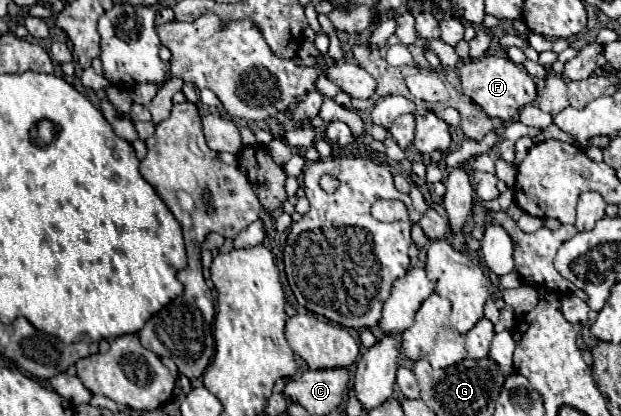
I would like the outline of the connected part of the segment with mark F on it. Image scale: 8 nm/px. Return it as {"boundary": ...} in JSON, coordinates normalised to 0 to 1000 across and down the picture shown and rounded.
{"boundary":[[[784,127],[781,137],[746,151],[739,161],[739,190],[742,190],[742,219],[749,228],[755,228],[787,281],[804,281],[810,291],[813,281],[820,281],[823,291],[842,252],[858,248],[865,233],[865,214],[855,180],[842,161],[833,161],[823,142],[807,132]]]}

